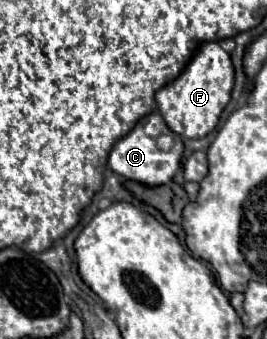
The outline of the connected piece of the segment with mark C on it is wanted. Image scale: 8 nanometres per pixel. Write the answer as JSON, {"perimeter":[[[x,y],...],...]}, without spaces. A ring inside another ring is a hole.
{"perimeter":[[[151,112],[147,116],[143,116],[135,128],[125,136],[121,138],[113,150],[111,150],[111,156],[109,156],[109,168],[117,174],[121,174],[123,178],[127,180],[135,180],[143,186],[163,186],[163,184],[169,184],[179,168],[179,162],[181,162],[181,154],[183,154],[183,140],[181,136],[173,134],[169,130],[169,126],[165,124],[165,120],[161,118],[159,112]],[[161,134],[169,134],[175,138],[175,146],[169,150],[169,152],[163,152],[163,150],[157,150],[155,146],[155,138],[161,136]]]}

